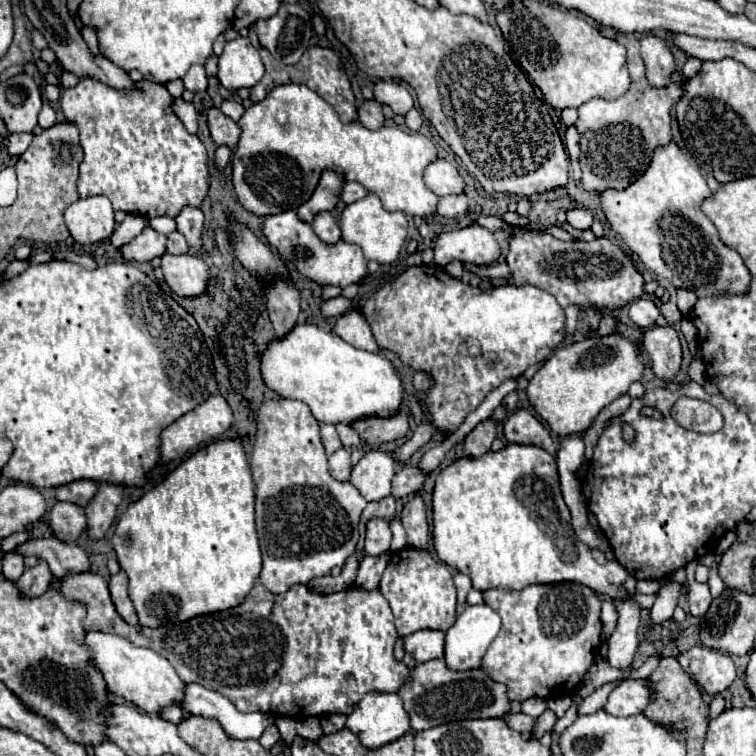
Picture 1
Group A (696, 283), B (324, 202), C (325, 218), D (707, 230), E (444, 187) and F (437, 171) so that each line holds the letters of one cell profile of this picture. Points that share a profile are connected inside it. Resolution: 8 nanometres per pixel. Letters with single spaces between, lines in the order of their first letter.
A D
B
C
E F

